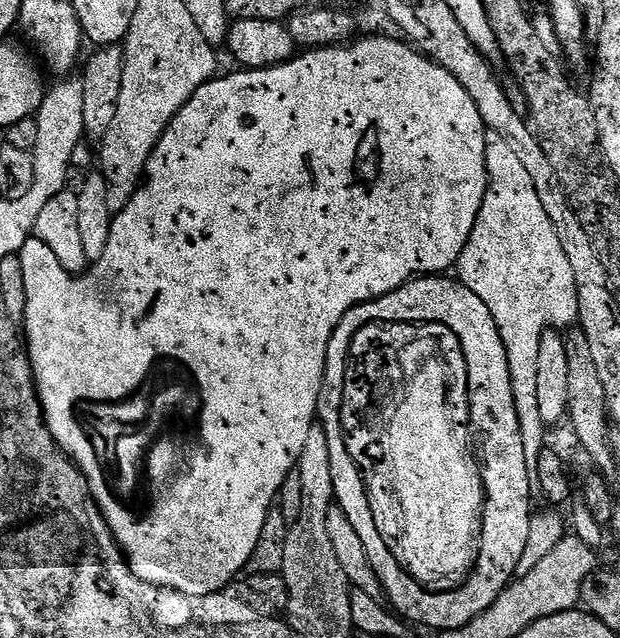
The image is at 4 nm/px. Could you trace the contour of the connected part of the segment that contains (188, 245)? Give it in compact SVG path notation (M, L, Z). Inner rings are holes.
M373 35L370 39L361 38L354 38L348 45L339 47L305 49L294 54L287 62L274 67L237 69L234 75L222 74L204 83L195 93L195 97L191 97L191 101L187 101L187 105L179 109L175 122L167 125L167 129L159 137L145 166L145 177L141 180L141 186L133 194L127 206L114 214L111 237L107 237L107 249L103 249L103 257L99 257L99 261L92 264L84 273L63 270L55 253L51 253L51 249L47 249L47 245L43 245L43 241L35 237L29 238L19 252L23 265L23 281L27 284L27 309L23 334L29 348L29 360L33 363L37 392L41 398L41 407L45 410L45 420L55 441L85 474L90 496L99 505L103 517L107 519L107 525L111 525L111 533L125 554L125 562L133 572L134 580L142 579L142 584L165 587L169 591L178 591L197 599L223 589L248 568L251 553L255 553L255 545L259 545L259 533L263 533L263 521L267 521L267 513L274 510L283 481L287 481L289 474L296 468L299 453L303 453L303 444L307 442L307 433L311 433L318 418L317 402L319 393L325 386L327 345L335 329L346 322L345 314L360 303L369 305L373 299L399 289L414 277L433 277L438 273L448 272L445 270L448 267L450 270L456 264L471 237L471 229L475 229L475 221L479 217L485 196L489 194L489 174L485 160L487 128L483 117L479 117L479 109L475 109L475 101L471 101L467 89L463 89L463 85L459 85L459 81L455 81L455 77L451 77L447 69L440 67L428 55L418 51L408 42L400 38L388 39L385 35Z

